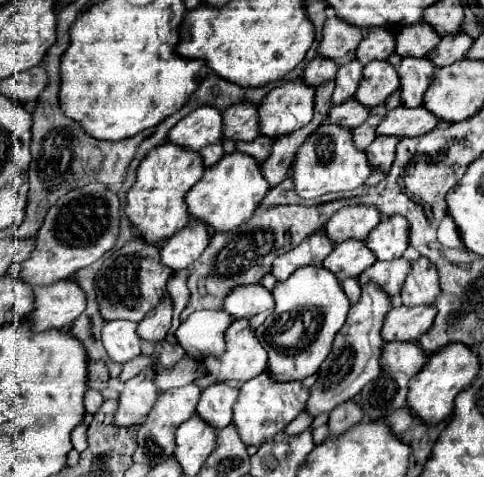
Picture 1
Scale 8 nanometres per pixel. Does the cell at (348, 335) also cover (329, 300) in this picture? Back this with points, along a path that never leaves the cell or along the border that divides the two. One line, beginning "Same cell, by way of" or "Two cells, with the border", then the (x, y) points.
Two cells, with the border (317, 374), (326, 357), (332, 352), (335, 336), (342, 328), (342, 325), (344, 325), (351, 306)

